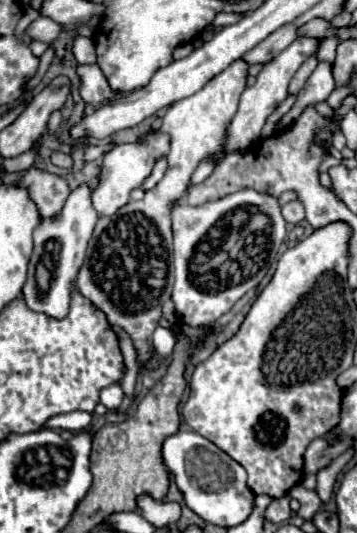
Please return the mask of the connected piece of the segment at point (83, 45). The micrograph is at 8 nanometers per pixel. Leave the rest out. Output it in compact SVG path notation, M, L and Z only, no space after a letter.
M77 38L73 44L73 54L79 64L95 64L97 54L95 54L95 44L91 38Z

